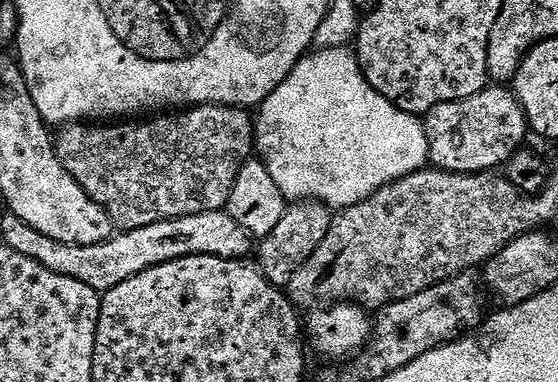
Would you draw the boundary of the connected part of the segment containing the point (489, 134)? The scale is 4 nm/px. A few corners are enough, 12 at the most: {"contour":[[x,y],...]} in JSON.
{"contour":[[487,87],[424,117],[428,161],[488,173],[525,142],[509,88]]}

